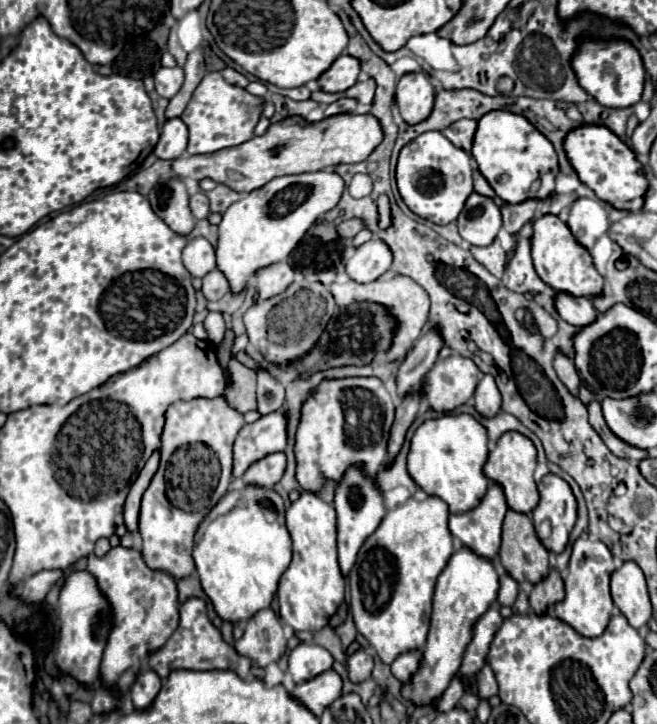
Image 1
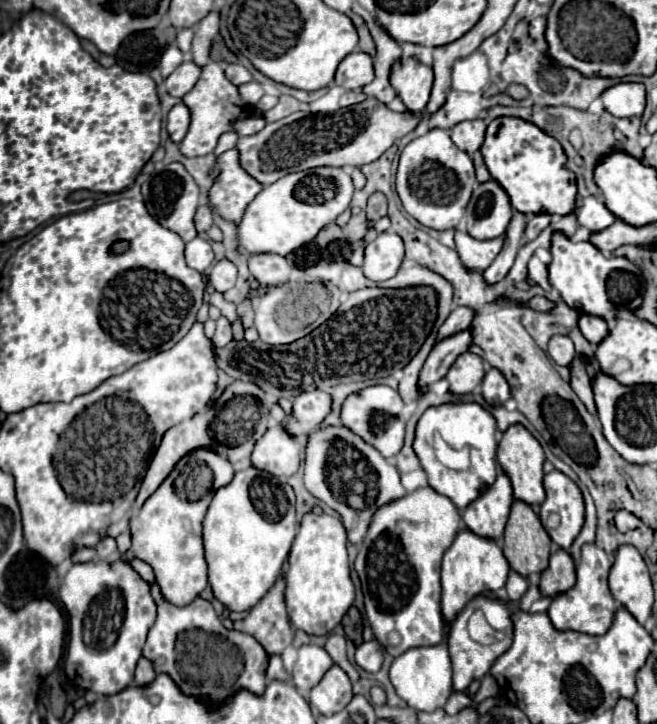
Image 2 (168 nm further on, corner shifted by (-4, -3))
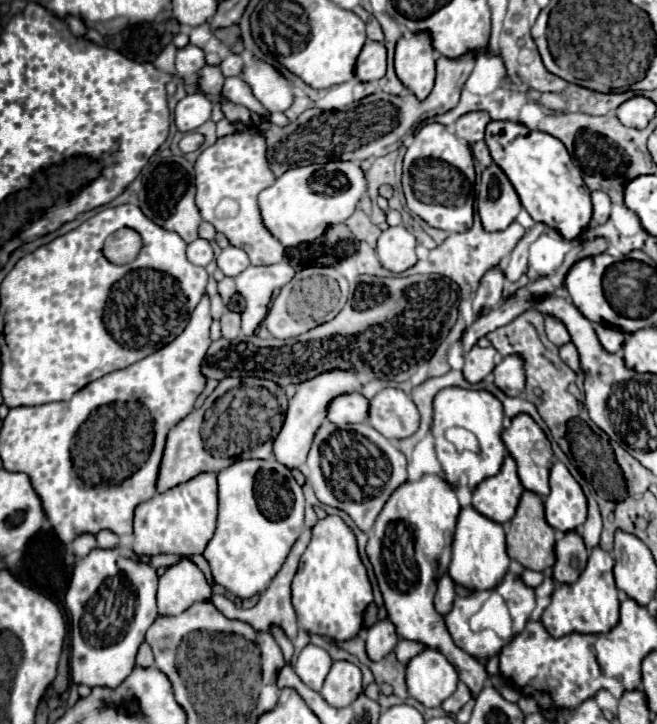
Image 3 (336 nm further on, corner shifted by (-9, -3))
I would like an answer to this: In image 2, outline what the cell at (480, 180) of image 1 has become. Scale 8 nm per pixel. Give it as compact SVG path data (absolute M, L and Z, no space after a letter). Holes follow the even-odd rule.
M475 152L475 154L473 154L473 162L475 162L475 170L477 170L477 182L487 182L487 180L491 180L489 170L485 168L483 158L481 158L481 154L479 154L479 152Z

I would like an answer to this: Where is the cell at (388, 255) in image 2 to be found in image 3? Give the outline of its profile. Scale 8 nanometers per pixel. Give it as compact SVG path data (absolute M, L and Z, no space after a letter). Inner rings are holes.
M390 226L382 232L378 240L378 258L392 272L404 272L406 268L416 264L416 238L404 226Z

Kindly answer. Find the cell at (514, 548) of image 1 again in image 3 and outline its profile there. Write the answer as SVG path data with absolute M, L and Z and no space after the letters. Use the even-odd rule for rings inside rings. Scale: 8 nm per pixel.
M526 490L522 494L516 514L510 520L510 526L506 530L506 540L508 540L508 556L512 560L520 562L524 568L542 572L542 570L554 566L554 562L556 562L556 558L554 558L554 528L544 518L544 504L538 494L530 492L530 490Z

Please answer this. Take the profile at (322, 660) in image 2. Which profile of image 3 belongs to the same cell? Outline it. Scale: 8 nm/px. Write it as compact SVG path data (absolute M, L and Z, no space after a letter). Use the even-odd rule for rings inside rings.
M308 644L298 654L294 670L296 670L296 674L300 676L300 680L306 686L310 686L312 690L320 690L330 666L332 666L332 660L330 660L328 652L318 648L318 646L314 646L314 644Z

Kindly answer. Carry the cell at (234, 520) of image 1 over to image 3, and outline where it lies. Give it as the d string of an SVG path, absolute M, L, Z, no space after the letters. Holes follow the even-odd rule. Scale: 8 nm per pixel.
M238 460L218 474L218 526L212 540L206 544L204 558L210 564L216 584L224 586L238 598L262 594L270 580L278 574L292 544L304 530L304 494L300 484L290 474L290 468L278 460Z

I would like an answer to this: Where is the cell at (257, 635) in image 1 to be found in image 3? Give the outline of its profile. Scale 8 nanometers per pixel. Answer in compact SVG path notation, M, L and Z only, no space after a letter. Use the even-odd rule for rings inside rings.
M304 528L304 532L300 534L300 538L296 540L296 544L292 546L292 550L290 550L284 566L282 566L280 572L274 576L274 580L270 582L270 586L264 590L264 594L260 596L260 600L258 600L256 606L252 606L252 608L248 608L248 610L246 610L246 608L240 608L240 606L236 606L232 600L228 600L222 592L214 592L212 598L210 598L210 602L212 602L226 618L236 618L236 620L248 622L254 630L270 630L272 624L278 624L278 626L284 628L284 632L286 632L288 638L294 638L298 626L296 626L296 614L294 614L294 608L292 608L292 602L290 602L288 592L290 592L290 584L292 584L292 578L294 578L296 568L298 568L298 560L300 560L300 556L302 556L302 552L306 550L310 538L312 538L312 530L310 530L310 528Z

